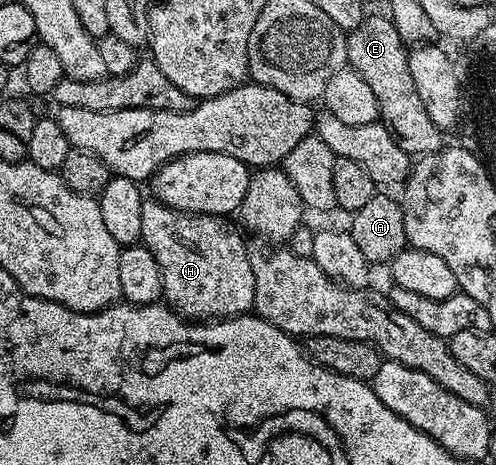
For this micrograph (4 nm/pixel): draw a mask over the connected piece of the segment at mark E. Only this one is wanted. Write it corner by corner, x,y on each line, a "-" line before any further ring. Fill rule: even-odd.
369,16
359,28
351,31
347,38
347,62
352,70
363,76
363,80
367,80
367,84
371,84
371,92
375,92
375,100
381,109
380,121
392,130
403,152
420,156
442,149
442,127
434,124
427,108
423,108
423,100
419,100
413,70
409,66
409,50
392,18

